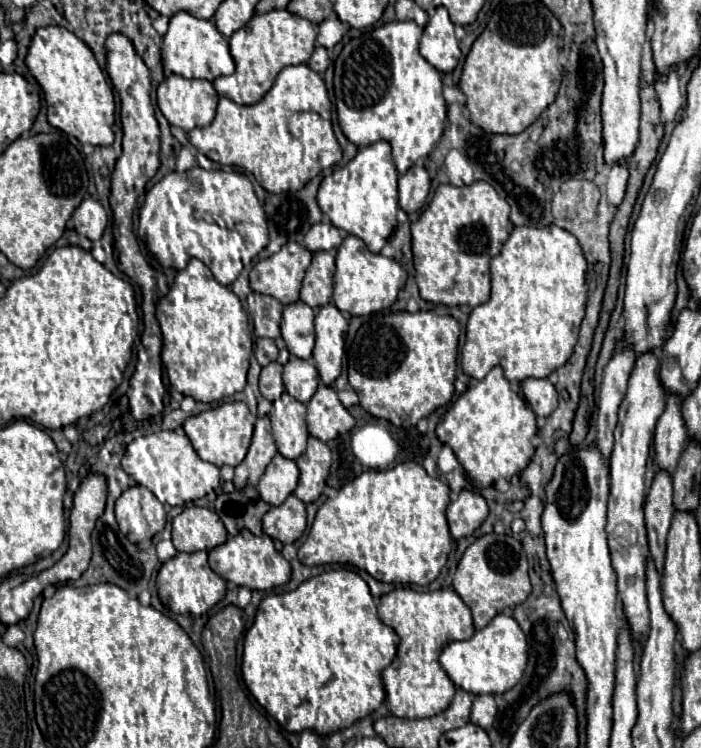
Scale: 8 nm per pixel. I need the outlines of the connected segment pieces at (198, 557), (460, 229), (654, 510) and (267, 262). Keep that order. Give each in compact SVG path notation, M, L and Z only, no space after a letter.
M204 551L176 553L176 557L162 563L156 577L156 585L164 607L168 607L172 613L182 613L182 615L188 615L188 613L202 615L210 611L226 593L226 581L210 569L208 555Z
M474 181L472 185L454 187L438 185L430 205L420 213L418 221L412 223L412 253L416 267L416 283L420 297L432 303L444 305L482 305L490 299L490 259L500 253L500 247L510 235L512 223L508 219L510 205L496 193L486 181Z
M658 471L646 499L644 517L646 517L646 531L648 531L648 543L650 543L650 557L660 575L664 569L666 535L672 525L672 513L674 513L672 479L668 479L668 475L660 475Z
M292 241L268 259L260 259L250 271L250 287L258 293L272 295L288 305L298 301L304 273L310 265L312 253Z

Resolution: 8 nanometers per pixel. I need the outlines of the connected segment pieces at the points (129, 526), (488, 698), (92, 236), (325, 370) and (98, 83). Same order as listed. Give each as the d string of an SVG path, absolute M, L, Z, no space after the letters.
M134 485L118 497L116 520L120 531L124 531L132 543L140 543L152 539L164 529L166 509L152 491L142 485Z
M476 695L474 703L472 703L472 715L470 721L480 725L480 727L490 727L494 717L496 717L498 709L496 709L496 701L494 695Z
M86 197L86 199L76 207L72 219L74 219L74 229L76 229L80 235L88 237L90 241L96 241L96 239L102 237L102 231L104 231L106 221L108 221L106 211L104 211L104 207L100 205L100 201L96 201L96 199L92 199L92 197Z
M334 303L320 307L316 315L316 347L312 359L326 385L332 385L342 371L346 331L348 321Z
M58 25L40 27L32 37L26 65L44 91L48 105L48 123L52 127L74 135L80 143L110 145L114 141L114 93L106 83L104 73L94 59L94 53L84 41L80 41L72 31Z

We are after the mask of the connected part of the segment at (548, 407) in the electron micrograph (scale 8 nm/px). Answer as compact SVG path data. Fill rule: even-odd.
M528 377L522 381L522 393L536 415L548 417L558 407L558 393L548 379Z

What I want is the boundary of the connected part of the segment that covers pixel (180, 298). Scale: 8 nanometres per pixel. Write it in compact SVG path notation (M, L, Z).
M190 259L186 269L178 271L170 291L156 305L156 319L162 329L162 363L166 367L170 385L182 395L194 397L196 401L212 403L222 397L240 393L246 385L246 373L250 355L254 349L252 331L248 325L248 315L242 309L240 299L232 293L230 287L220 285L212 271L198 259Z

